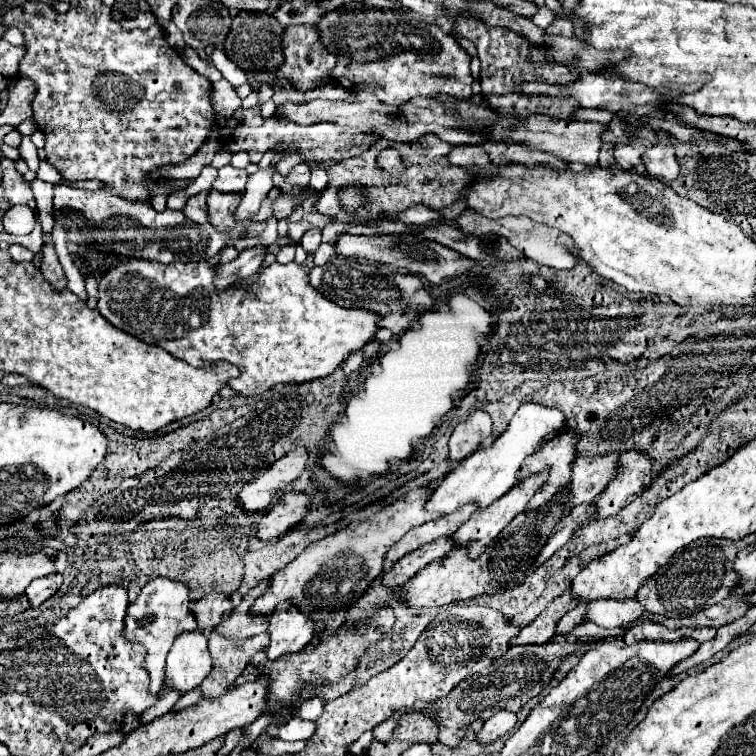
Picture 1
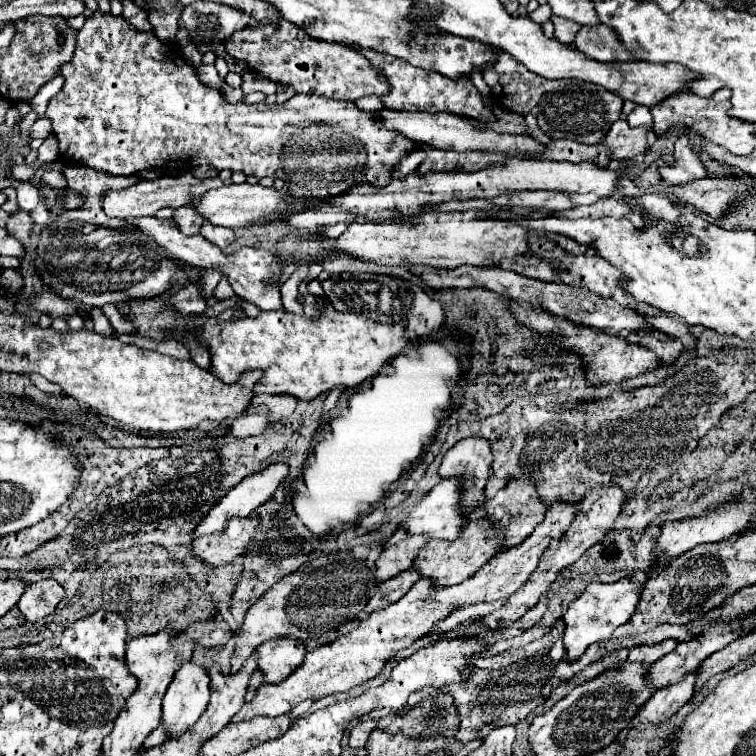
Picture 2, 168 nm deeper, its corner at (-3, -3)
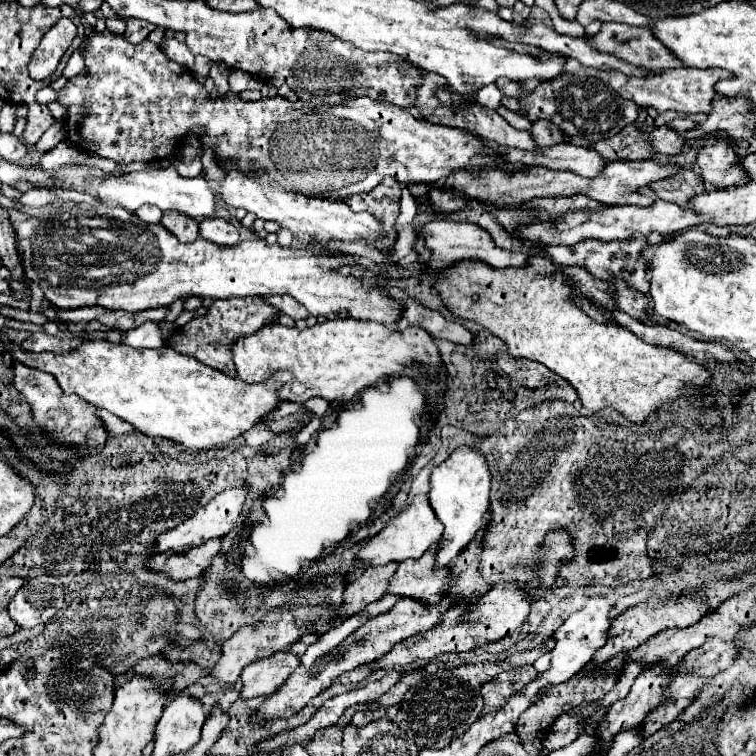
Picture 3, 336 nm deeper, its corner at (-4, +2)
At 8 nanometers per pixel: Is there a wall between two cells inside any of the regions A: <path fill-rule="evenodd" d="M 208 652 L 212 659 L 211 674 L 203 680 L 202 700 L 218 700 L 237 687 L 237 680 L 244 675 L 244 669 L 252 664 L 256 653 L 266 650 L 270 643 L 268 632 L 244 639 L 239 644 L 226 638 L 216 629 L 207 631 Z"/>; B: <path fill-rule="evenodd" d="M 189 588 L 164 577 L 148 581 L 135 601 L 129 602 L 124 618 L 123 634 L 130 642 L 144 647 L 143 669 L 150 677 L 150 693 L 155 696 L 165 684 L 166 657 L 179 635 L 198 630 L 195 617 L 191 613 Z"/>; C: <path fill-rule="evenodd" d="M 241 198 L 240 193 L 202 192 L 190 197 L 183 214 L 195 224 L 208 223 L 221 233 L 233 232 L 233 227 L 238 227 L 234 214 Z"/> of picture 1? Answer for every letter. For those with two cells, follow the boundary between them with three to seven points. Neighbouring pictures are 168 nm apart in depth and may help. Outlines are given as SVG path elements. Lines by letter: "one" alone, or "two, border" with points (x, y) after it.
A: one
B: one
C: two, border (208, 193), (206, 197), (206, 219), (208, 222)

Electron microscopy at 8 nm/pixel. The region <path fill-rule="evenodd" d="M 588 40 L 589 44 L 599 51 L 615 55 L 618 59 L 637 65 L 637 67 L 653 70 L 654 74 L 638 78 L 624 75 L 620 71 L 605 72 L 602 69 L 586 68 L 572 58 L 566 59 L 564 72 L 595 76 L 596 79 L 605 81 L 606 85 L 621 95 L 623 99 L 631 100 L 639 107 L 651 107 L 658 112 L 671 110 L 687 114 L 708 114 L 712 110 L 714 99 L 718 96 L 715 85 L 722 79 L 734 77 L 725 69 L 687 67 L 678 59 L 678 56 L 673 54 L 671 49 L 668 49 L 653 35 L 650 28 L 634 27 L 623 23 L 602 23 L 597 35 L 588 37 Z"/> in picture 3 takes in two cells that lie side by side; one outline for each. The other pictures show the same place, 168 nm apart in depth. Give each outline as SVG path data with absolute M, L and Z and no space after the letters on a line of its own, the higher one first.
M602 23L601 29L597 35L588 37L589 44L609 53L615 55L622 61L637 65L637 67L645 68L647 70L653 70L658 72L666 69L676 69L680 67L686 67L678 56L675 56L671 49L668 49L666 45L663 45L655 35L653 35L650 28L634 27L632 25L624 25L623 23Z
M566 59L564 72L574 74L586 74L595 76L600 81L605 81L608 87L617 92L623 99L635 102L637 106L651 107L658 112L679 111L679 113L710 113L713 101L718 96L715 85L722 79L734 77L731 72L720 68L691 68L680 67L676 69L666 69L654 72L648 77L638 78L624 75L620 71L603 71L602 69L586 68L576 59Z

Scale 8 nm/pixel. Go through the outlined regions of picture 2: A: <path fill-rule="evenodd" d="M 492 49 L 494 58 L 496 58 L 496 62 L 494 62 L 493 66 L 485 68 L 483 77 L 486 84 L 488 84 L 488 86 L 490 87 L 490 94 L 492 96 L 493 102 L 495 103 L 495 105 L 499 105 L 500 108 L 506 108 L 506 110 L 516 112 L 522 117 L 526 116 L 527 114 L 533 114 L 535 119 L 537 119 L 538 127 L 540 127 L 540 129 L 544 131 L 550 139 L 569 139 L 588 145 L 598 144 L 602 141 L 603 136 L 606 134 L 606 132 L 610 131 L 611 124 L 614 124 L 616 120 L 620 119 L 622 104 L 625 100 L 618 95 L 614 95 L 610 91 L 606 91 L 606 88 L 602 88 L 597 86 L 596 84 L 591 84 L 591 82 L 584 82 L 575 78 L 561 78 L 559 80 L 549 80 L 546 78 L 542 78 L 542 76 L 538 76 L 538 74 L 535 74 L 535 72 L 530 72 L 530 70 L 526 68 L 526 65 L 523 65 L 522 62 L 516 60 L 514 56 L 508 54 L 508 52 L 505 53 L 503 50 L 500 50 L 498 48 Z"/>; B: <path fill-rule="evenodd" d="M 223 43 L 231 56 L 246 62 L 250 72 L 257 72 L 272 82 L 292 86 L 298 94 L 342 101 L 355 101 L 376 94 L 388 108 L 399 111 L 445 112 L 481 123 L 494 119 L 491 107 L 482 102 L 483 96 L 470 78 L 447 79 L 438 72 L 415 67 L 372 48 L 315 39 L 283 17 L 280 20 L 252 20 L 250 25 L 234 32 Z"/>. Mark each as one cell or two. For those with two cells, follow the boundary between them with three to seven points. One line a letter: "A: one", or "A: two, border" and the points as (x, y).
A: one
B: two, border (351, 46), (352, 49), (363, 55), (385, 78), (389, 88), (380, 97)

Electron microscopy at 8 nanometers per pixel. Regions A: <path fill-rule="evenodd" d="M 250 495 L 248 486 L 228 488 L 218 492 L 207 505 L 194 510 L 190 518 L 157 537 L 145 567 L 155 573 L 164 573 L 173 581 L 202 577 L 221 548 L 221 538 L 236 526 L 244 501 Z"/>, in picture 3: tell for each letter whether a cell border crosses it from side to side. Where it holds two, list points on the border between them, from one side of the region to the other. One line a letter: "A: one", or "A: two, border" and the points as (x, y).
A: two, border (220, 538), (211, 538), (199, 546), (179, 553), (167, 551), (151, 554)

